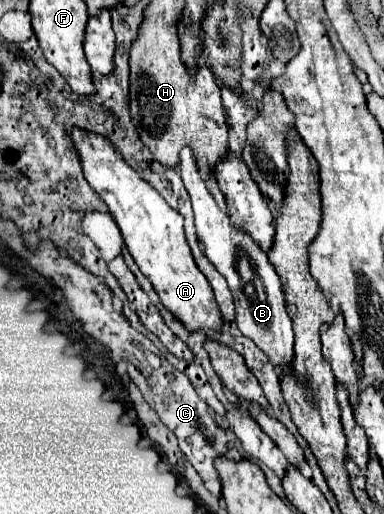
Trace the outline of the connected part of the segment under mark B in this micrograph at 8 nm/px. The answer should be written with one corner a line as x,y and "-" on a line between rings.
191,149
181,151
181,163
179,163
177,171
185,183
187,193
191,195
197,237
199,237
201,245
205,247
205,255
215,265
215,269
227,279
227,285
233,293
235,323
237,323
239,331
245,337
249,337
251,341
255,341
255,345
259,345
259,349
263,349
263,353
267,353
271,365
289,373
291,365
293,365
293,327
291,327
291,319
285,311
285,299
283,299
279,275
271,267
267,255
263,251
259,251
255,241
247,233
235,229
229,223
229,217
225,213
221,213
221,209
217,207
205,181
199,175
199,169
195,165

